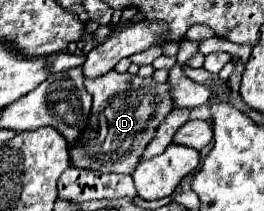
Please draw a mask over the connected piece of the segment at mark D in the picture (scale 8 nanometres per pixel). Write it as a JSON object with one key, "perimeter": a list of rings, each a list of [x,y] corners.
{"perimeter":[[[111,70],[101,78],[85,78],[85,88],[93,96],[93,108],[79,140],[71,146],[69,156],[75,168],[133,174],[143,148],[155,136],[155,128],[163,116],[173,110],[171,84],[157,84],[153,78],[139,78],[133,74],[119,74]]]}

